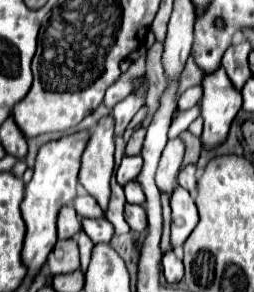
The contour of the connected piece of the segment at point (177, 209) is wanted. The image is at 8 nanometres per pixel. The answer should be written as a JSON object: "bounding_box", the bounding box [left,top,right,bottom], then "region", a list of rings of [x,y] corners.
{"bounding_box":[171,187,199,249],"region":[[[177,187],[171,197],[171,209],[173,209],[173,225],[171,225],[171,245],[179,249],[183,245],[183,239],[189,237],[191,229],[199,223],[197,207],[189,191],[183,187]]]}

